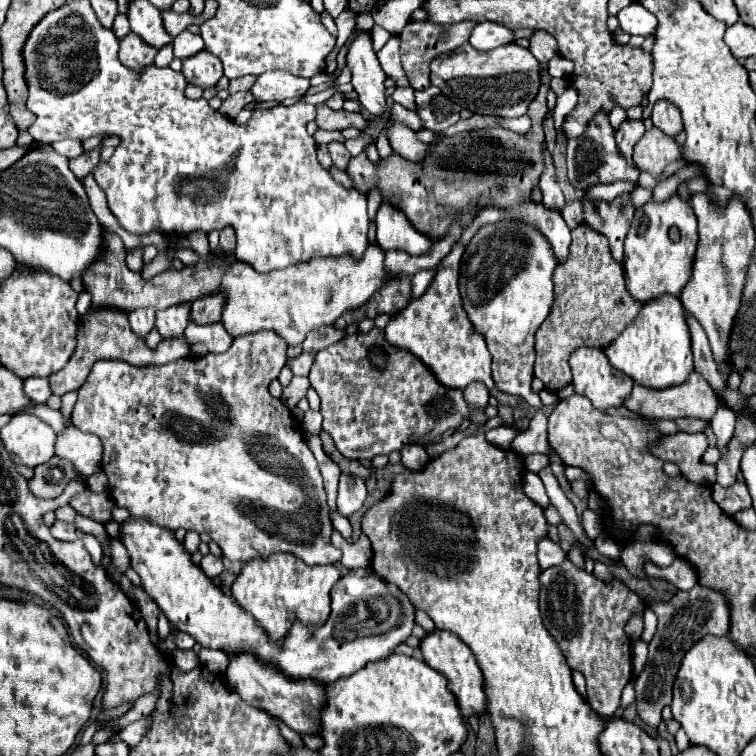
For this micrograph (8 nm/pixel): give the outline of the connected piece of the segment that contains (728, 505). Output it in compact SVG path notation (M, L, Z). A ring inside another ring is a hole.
M738 482L733 485L733 488L723 488L719 484L711 486L713 492L713 500L725 510L735 514L739 510L752 507L752 499L749 494L745 482Z

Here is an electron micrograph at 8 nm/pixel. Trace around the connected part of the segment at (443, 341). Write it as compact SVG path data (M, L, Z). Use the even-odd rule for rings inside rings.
M461 242L451 248L435 268L435 276L427 292L391 318L385 328L385 336L397 348L405 348L413 356L419 356L431 372L435 372L439 382L449 388L465 388L473 380L483 380L489 390L495 390L495 382L491 378L491 352L485 338L475 332L459 296L459 260L463 250L465 246Z

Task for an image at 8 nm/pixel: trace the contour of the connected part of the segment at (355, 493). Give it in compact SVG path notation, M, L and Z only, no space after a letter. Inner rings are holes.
M341 476L339 480L339 496L337 496L337 510L343 516L355 514L367 498L367 488L361 478L355 476Z

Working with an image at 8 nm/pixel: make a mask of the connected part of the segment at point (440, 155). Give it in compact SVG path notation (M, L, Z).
M541 88L529 106L533 128L527 134L495 126L461 132L451 138L439 136L433 144L429 144L425 160L409 162L401 158L401 208L405 216L419 232L439 240L447 234L453 222L471 224L483 206L509 208L513 204L531 202L531 192L545 170L545 134L541 128L545 114L547 88Z

